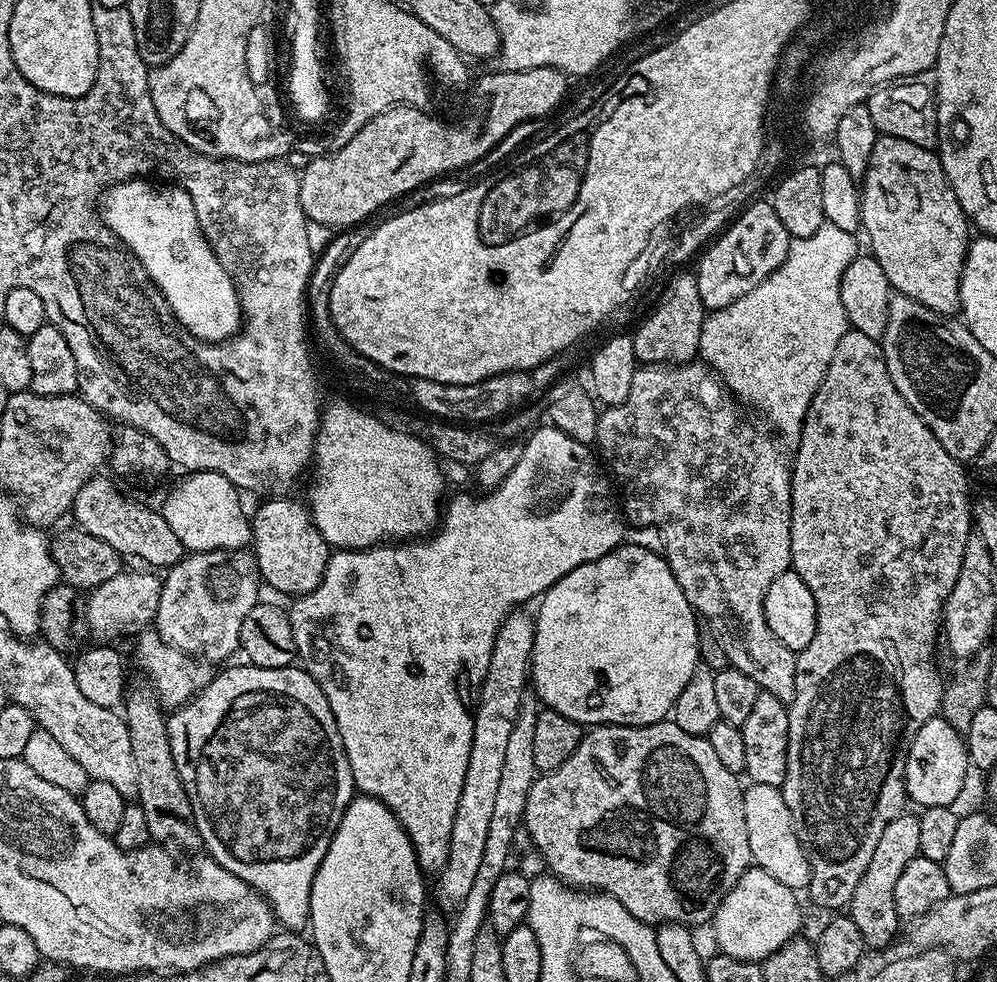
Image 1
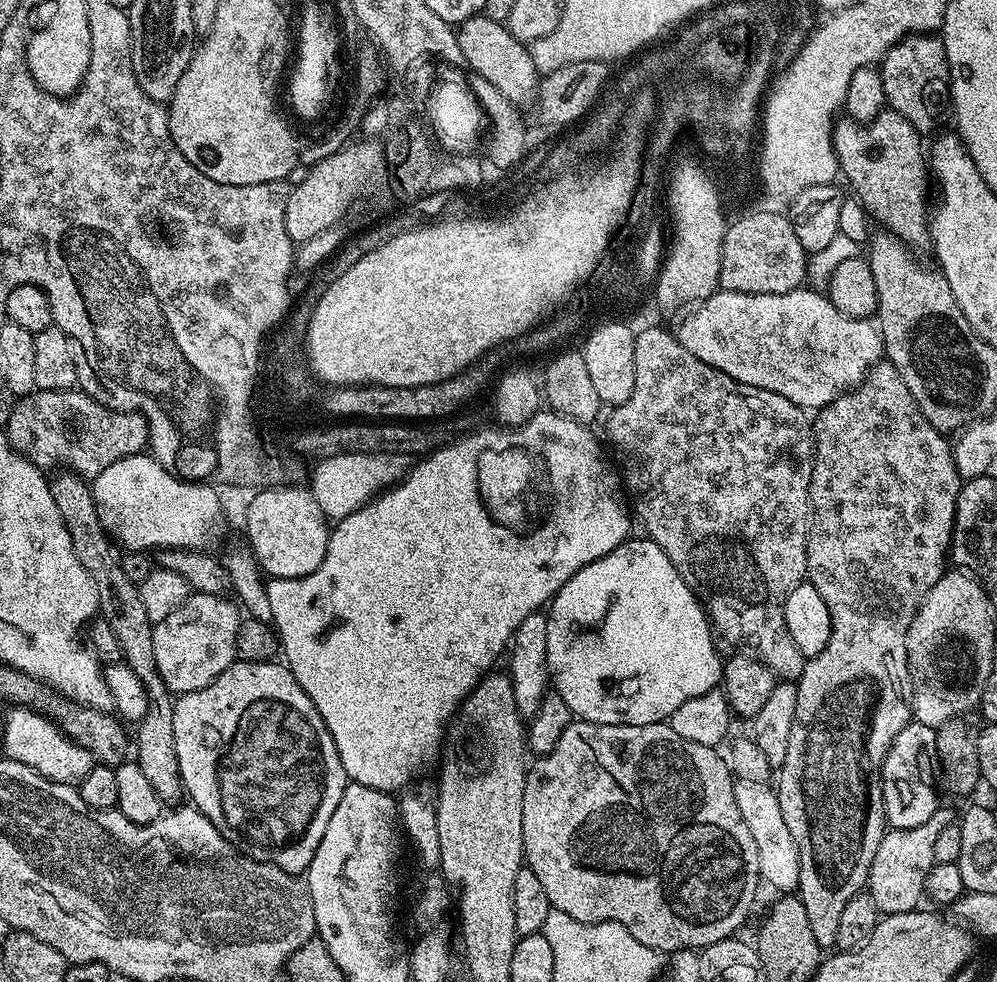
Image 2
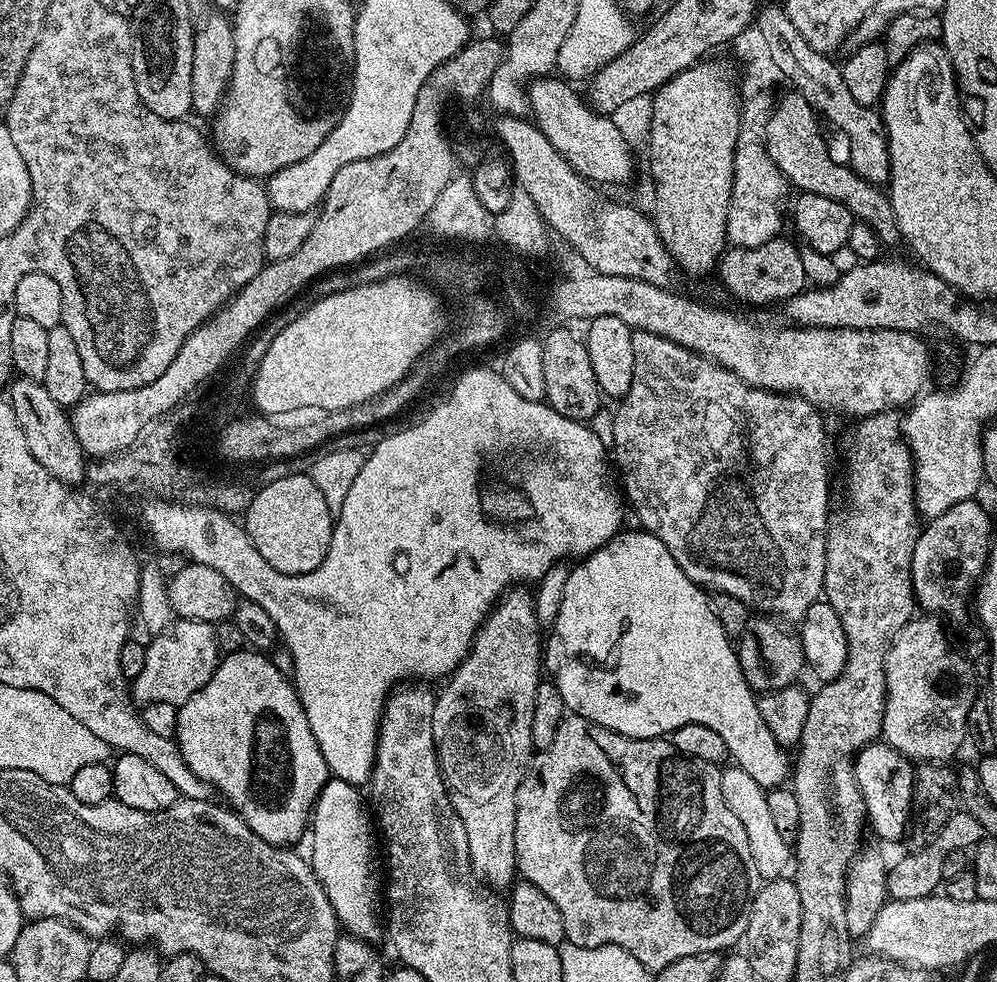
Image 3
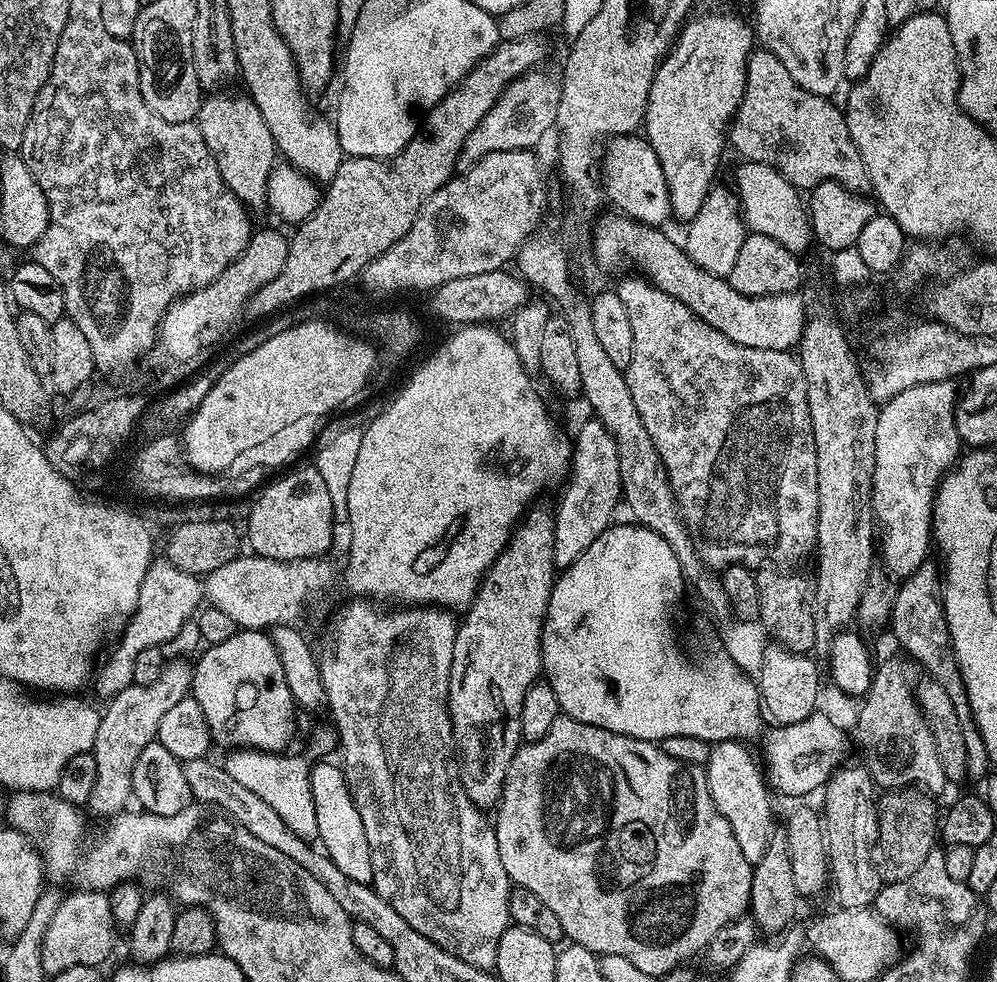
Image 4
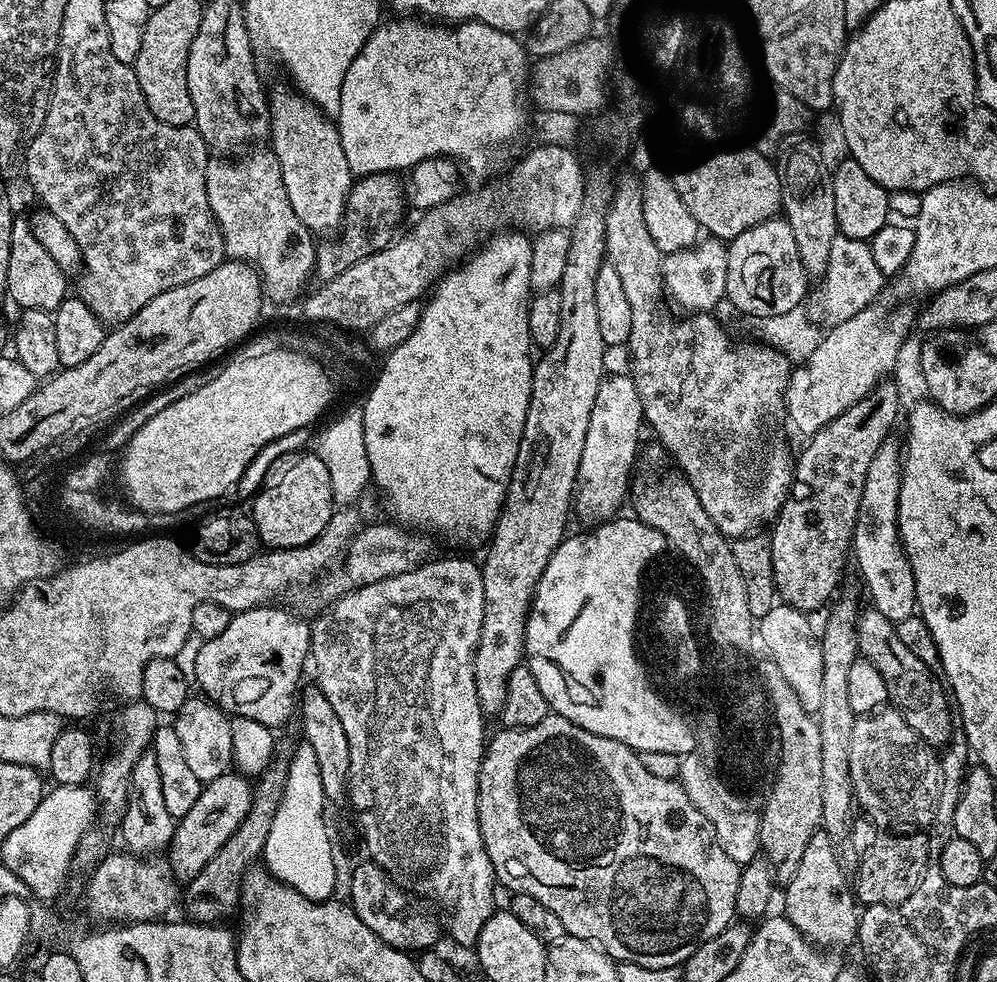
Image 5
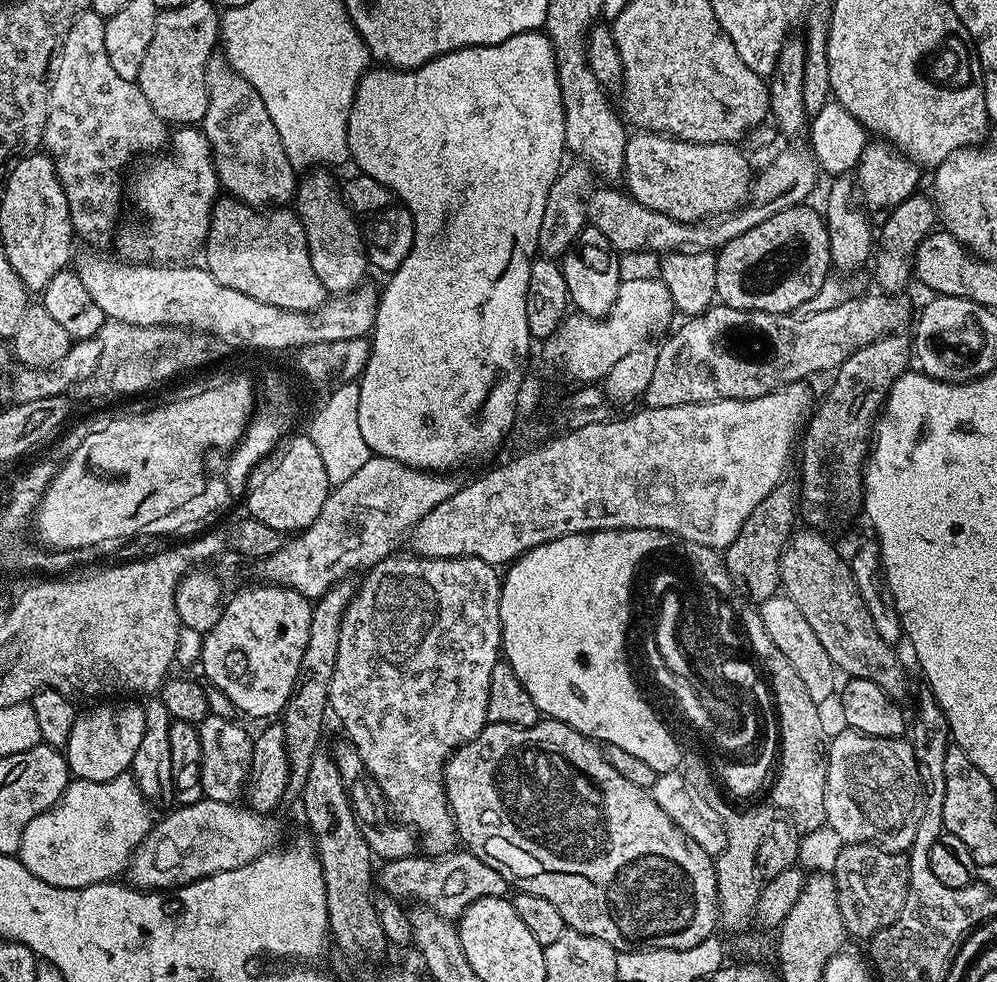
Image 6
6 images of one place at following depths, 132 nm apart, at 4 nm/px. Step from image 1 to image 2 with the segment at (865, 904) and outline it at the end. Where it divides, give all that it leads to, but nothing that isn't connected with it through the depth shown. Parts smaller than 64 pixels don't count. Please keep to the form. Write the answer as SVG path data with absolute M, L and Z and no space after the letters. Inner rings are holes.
M947 806L937 808L930 819L922 822L922 826L909 828L888 828L882 842L878 842L878 854L874 854L874 862L870 862L870 874L866 885L866 894L874 902L876 911L884 916L893 916L903 912L914 912L921 907L920 900L925 899L924 882L934 858L934 842L938 833L946 830L946 826L954 823L954 816Z

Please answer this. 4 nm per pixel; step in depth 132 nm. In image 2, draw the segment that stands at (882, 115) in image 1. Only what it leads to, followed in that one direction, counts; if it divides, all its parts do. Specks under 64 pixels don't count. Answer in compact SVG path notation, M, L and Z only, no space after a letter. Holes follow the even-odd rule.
M913 34L900 40L880 61L880 77L887 107L902 114L916 127L916 131L927 134L936 124L936 119L946 112L950 100L948 83L948 59L943 39L936 34Z

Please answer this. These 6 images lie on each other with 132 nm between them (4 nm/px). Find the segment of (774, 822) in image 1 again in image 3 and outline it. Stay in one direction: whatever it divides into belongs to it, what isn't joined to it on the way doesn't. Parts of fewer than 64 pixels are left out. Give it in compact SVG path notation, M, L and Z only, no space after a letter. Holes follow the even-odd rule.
M739 766L724 768L720 774L722 782L722 798L726 798L726 806L734 810L738 822L746 830L746 839L750 841L750 855L754 858L754 866L758 869L761 881L774 880L785 875L784 867L790 864L790 841L782 838L774 817L770 814L770 802L766 788L758 783L746 770Z

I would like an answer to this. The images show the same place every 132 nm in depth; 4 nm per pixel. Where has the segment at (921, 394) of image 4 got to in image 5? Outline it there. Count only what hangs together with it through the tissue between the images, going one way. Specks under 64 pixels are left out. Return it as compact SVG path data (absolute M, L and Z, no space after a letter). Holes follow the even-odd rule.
M892 438L885 440L874 456L874 462L870 462L870 470L866 472L866 486L862 490L862 502L858 506L850 552L854 560L856 556L856 568L868 587L871 607L876 608L882 618L896 625L917 615L918 609L914 574L910 570L910 562L904 557L904 547L900 545L900 531L896 525L902 448L894 441Z

